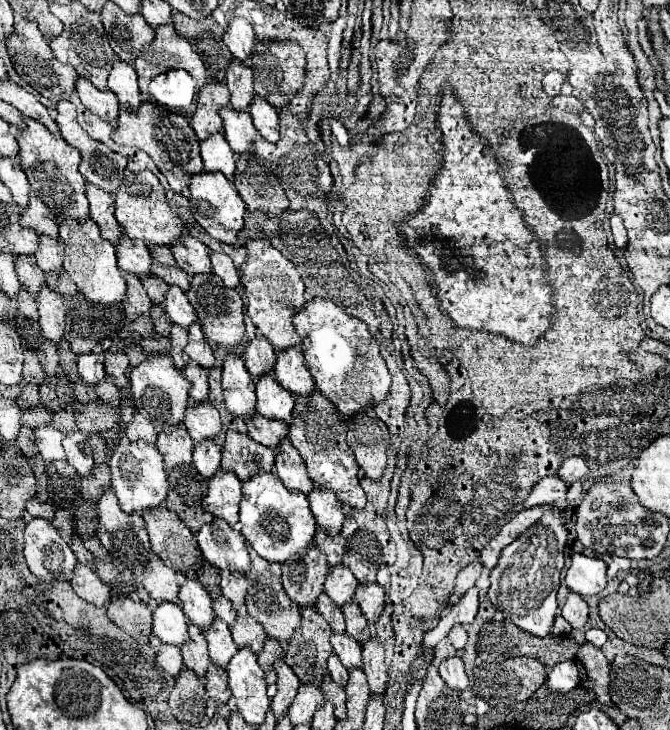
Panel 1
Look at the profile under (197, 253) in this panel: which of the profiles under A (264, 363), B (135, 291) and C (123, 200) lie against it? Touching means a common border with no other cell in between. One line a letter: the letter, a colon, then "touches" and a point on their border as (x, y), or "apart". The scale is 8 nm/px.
A: apart
B: apart
C: touches (177, 238)

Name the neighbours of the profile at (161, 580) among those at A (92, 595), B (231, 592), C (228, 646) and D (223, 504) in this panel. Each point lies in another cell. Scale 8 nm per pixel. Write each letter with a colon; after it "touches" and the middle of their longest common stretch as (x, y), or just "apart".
A: apart
B: apart
C: apart
D: apart

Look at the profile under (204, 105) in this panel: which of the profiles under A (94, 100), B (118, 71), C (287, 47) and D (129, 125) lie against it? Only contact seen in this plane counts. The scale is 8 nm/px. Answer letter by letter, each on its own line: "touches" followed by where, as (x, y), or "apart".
A: apart
B: apart
C: apart
D: touches (193, 129)

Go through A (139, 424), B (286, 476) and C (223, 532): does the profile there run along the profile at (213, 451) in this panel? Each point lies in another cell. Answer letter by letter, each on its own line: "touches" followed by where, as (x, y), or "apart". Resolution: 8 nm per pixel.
A: apart
B: apart
C: apart

